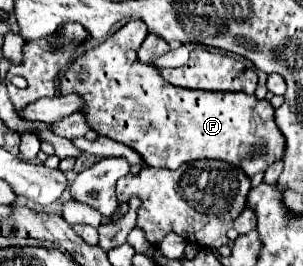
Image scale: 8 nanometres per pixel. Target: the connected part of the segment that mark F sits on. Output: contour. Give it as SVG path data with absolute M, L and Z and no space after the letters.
M139 19L127 21L119 31L109 35L99 45L91 47L87 53L79 55L67 65L59 75L59 93L77 93L83 99L83 115L89 127L99 135L135 149L143 163L149 167L175 169L193 159L221 159L241 167L249 177L265 171L271 163L279 161L285 151L285 139L275 127L275 109L269 101L259 101L255 95L243 93L209 93L174 86L163 79L159 70L142 63L137 55L143 39L147 37L147 27Z

